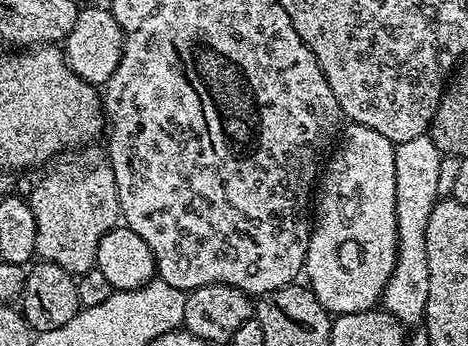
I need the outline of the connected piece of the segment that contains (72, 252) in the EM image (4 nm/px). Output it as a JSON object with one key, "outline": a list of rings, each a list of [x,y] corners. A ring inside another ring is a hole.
{"outline":[[[80,146],[75,150],[65,150],[59,153],[59,155],[57,155],[55,159],[47,165],[46,171],[48,171],[48,173],[46,173],[45,176],[33,186],[32,193],[27,193],[26,196],[30,210],[34,210],[34,223],[38,226],[38,242],[36,243],[37,257],[39,257],[43,263],[53,264],[54,266],[62,266],[62,270],[71,272],[73,277],[76,278],[79,278],[83,272],[88,272],[96,266],[98,242],[102,242],[104,235],[108,233],[111,228],[117,227],[122,220],[120,215],[120,203],[118,202],[118,190],[114,186],[114,170],[112,169],[112,165],[108,162],[107,151],[105,151],[103,147],[95,148],[96,147],[93,147],[89,150],[87,147]]]}

